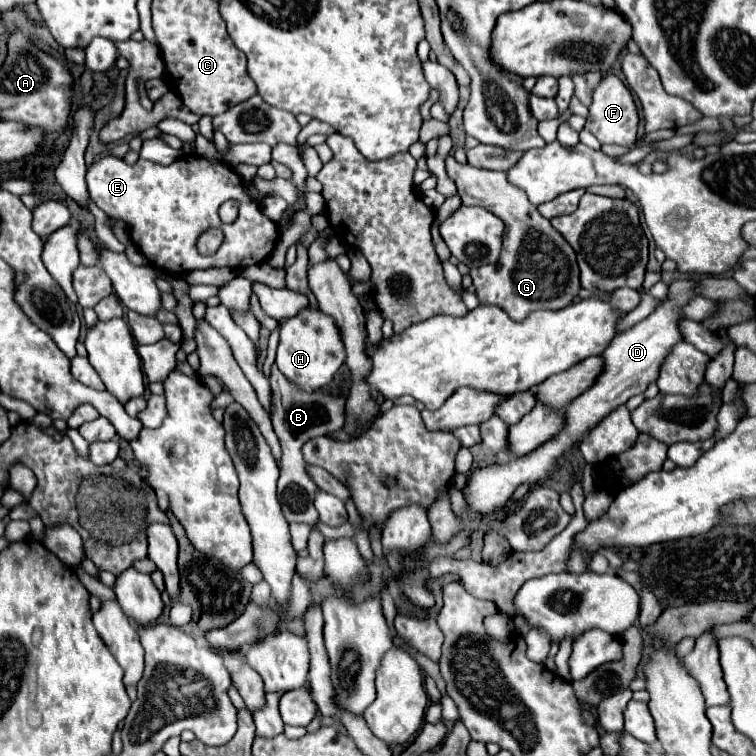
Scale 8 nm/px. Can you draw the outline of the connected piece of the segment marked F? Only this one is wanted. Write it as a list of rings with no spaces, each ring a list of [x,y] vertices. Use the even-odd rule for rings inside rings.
[[[614,73],[602,75],[600,83],[592,93],[592,105],[588,107],[588,119],[584,129],[590,131],[600,143],[618,143],[632,147],[638,141],[638,123],[640,117],[630,89]]]

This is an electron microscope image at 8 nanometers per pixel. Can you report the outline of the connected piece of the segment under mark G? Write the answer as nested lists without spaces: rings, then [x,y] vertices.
[[[452,155],[445,158],[446,173],[454,179],[462,205],[482,205],[500,217],[506,225],[504,243],[498,263],[484,265],[470,271],[476,295],[482,305],[498,305],[510,319],[522,321],[538,309],[564,309],[580,291],[580,269],[574,249],[564,237],[552,229],[550,221],[540,217],[538,209],[528,201],[522,189],[506,181],[504,173],[460,165]]]

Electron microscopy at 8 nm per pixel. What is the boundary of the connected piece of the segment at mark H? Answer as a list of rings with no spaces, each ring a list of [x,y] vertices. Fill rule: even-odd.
[[[304,307],[298,315],[282,321],[276,365],[286,375],[288,381],[300,385],[302,389],[312,389],[312,391],[322,389],[334,379],[344,359],[346,351],[344,351],[344,341],[340,337],[340,329],[336,321],[330,315],[320,313],[318,307],[316,309]]]

